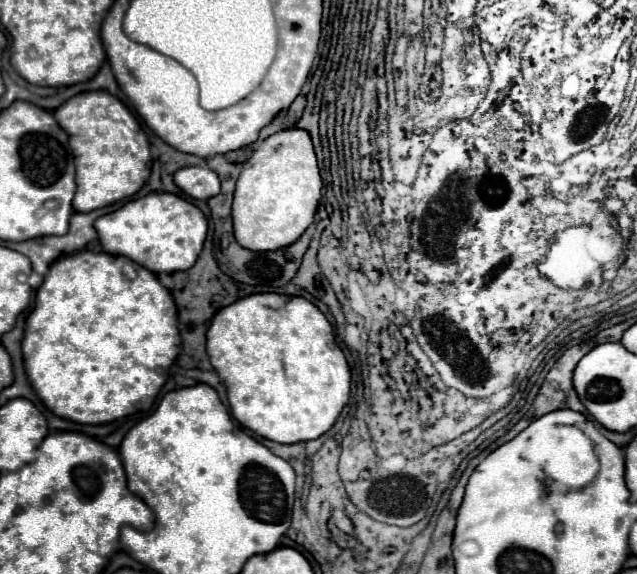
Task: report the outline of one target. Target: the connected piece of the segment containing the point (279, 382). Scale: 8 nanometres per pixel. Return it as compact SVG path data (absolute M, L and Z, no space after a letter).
M251 294L219 310L207 332L207 354L223 380L233 418L257 436L279 444L307 442L323 436L349 402L351 372L335 344L333 328L317 306L299 296Z

